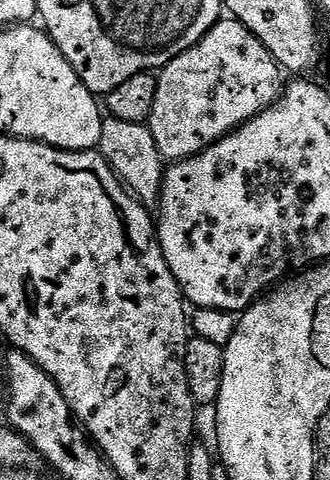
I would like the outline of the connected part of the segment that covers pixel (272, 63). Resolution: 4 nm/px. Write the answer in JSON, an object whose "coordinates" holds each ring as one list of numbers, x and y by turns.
{"coordinates":[[222,18,218,20,215,27,212,28,199,43,195,46,191,46,186,52,175,57,170,64,167,64,164,68,160,69,159,75,156,77,157,93,155,94,154,108,151,110,147,126,155,138,157,148,161,152,162,157,164,157,166,161,176,162,178,160,186,160,192,156,197,156,203,149,210,148,217,140,222,140,224,136,234,132,236,128,241,127,241,125,247,123,251,118,255,118,263,110,267,110,273,104,277,103,283,91,281,76,283,77,281,65,278,64,276,58,269,53,267,46,263,46,263,42,259,42,259,38,255,38,255,34,251,34,251,30,247,30,247,26,243,26,232,18]]}

